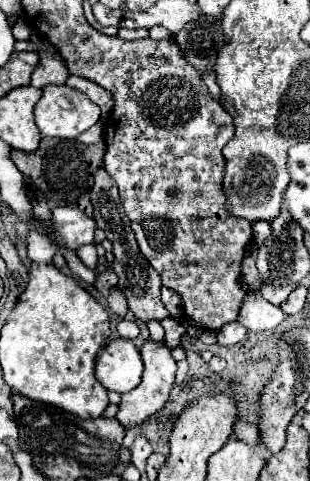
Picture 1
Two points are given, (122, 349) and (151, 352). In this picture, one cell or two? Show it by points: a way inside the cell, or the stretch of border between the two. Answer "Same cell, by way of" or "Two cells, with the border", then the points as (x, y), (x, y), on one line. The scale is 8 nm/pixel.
Two cells, with the border (121, 394), (125, 394), (129, 391), (132, 391), (141, 382), (142, 374), (144, 371), (144, 365), (140, 354), (140, 349)

